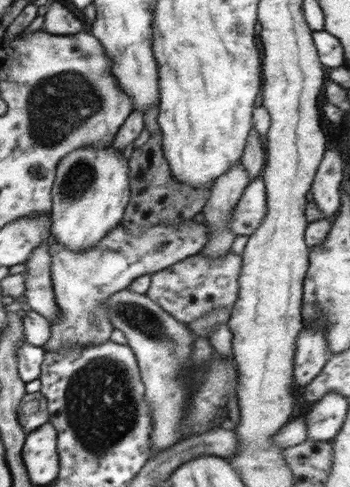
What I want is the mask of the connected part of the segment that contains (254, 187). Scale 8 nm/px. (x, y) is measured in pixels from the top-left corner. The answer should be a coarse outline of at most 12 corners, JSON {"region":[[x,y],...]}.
{"region":[[249,181],[228,221],[230,232],[250,235],[266,217],[266,188]]}

